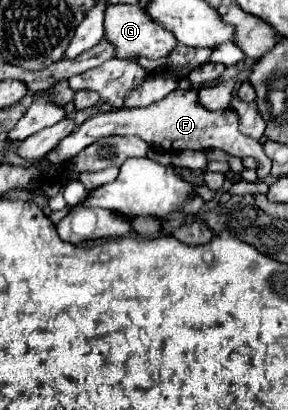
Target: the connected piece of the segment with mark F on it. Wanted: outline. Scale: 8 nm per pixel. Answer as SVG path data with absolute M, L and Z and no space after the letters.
M181 89L169 93L165 99L143 107L143 109L115 109L107 113L97 113L83 121L73 133L69 133L51 153L45 157L47 167L59 169L61 165L69 163L71 157L75 157L79 151L83 151L87 145L99 141L101 137L109 135L137 135L141 137L147 145L163 149L167 153L183 151L183 149L199 149L199 151L209 151L209 149L223 149L229 155L235 157L253 157L257 161L257 177L263 181L269 177L271 171L271 159L265 155L263 145L247 135L243 135L237 127L237 111L233 109L223 109L223 111L207 111L199 103L199 95L193 89Z

